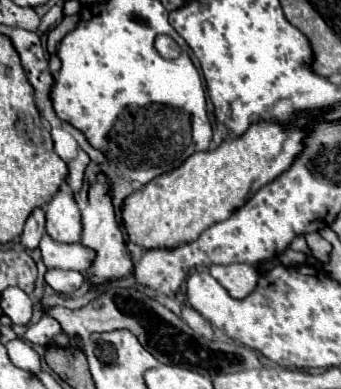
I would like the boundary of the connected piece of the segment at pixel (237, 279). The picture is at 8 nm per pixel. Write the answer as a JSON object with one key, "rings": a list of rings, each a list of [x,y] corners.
{"rings":[[[214,264],[210,266],[208,272],[218,282],[222,282],[222,286],[226,286],[226,290],[234,294],[234,298],[246,298],[246,294],[250,294],[250,290],[254,290],[258,282],[258,270],[256,266],[250,264],[230,264],[230,266]]]}

